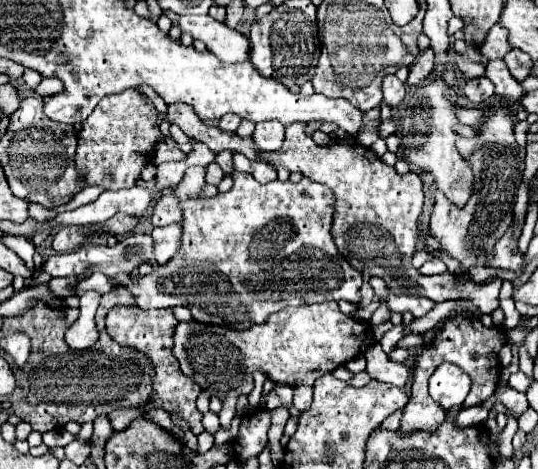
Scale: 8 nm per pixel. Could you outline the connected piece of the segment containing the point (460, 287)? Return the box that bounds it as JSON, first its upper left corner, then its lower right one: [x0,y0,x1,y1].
[258,122,502,314]

